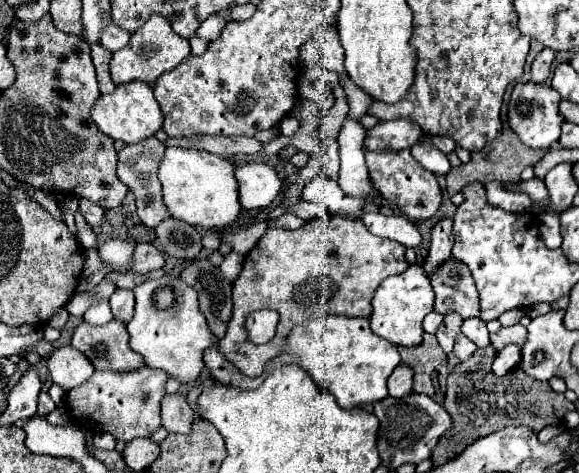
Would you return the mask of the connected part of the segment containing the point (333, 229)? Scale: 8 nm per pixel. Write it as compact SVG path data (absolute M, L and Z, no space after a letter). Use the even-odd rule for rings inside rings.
M321 216L299 230L285 230L285 228L267 228L265 236L259 244L245 256L243 272L233 284L233 316L227 326L227 334L219 342L219 350L233 362L241 374L245 376L259 376L265 364L285 352L285 342L289 332L309 318L307 312L333 312L343 316L369 316L371 314L371 298L375 288L381 284L383 278L401 274L409 266L405 258L405 246L387 238L373 236L361 220L353 218L339 218L339 216ZM257 310L277 310L279 312L279 328L271 342L267 344L253 344L247 338L245 320L251 312Z

